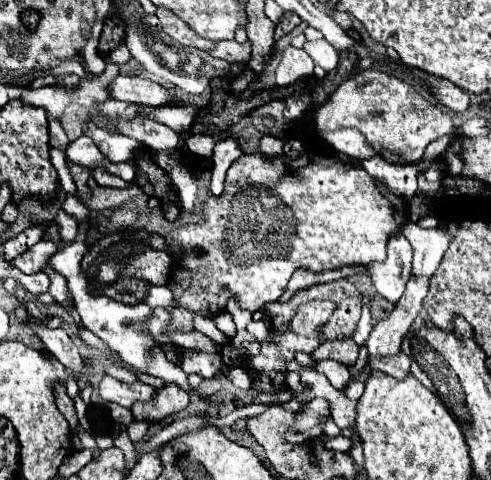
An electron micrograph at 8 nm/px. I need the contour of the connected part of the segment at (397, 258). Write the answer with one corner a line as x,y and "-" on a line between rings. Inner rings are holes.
398,230
388,240
386,260
368,264
368,272
372,274
372,284
386,300
396,304
398,298
402,296
406,278
410,276
410,262
412,262
412,246
404,238
402,230

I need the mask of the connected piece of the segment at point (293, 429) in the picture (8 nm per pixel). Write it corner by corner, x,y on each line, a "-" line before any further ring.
316,398
316,400
306,402
300,410
294,412
294,424
284,434
286,442
300,444
300,442
306,442
308,436
322,434
320,418
330,415
329,403
323,398

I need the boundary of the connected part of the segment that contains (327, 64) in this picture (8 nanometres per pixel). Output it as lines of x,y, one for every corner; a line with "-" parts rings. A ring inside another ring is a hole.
326,40
306,42
306,44
304,44
304,50
306,50
308,56
314,60
314,64
318,64
320,68
324,68
326,72
332,72
332,70
338,66
338,62
340,62
338,52
336,52

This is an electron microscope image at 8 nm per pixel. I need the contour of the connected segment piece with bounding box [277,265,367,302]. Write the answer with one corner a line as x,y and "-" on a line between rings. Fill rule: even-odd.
365,265
344,266
338,270
326,270
326,272
321,273
314,273
310,270
299,268
292,275
284,294
277,302
287,302
297,291
308,288
311,285
347,278
366,271
367,267

